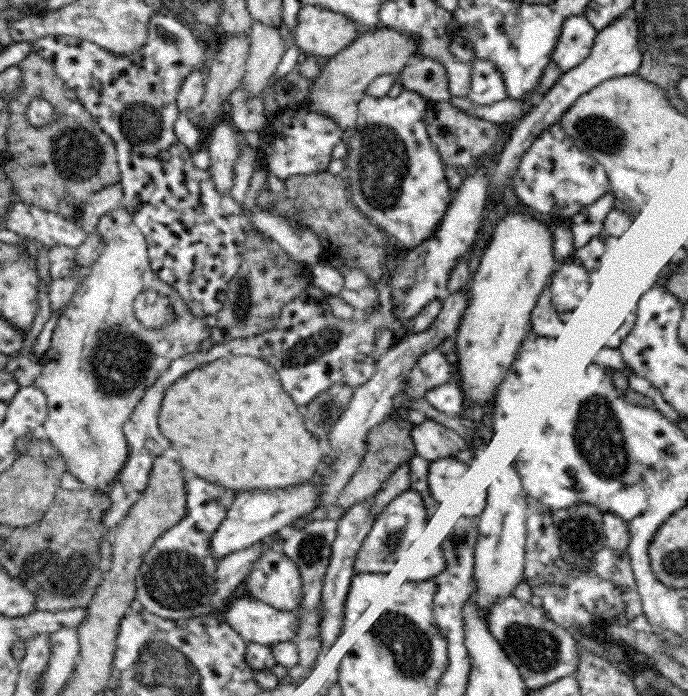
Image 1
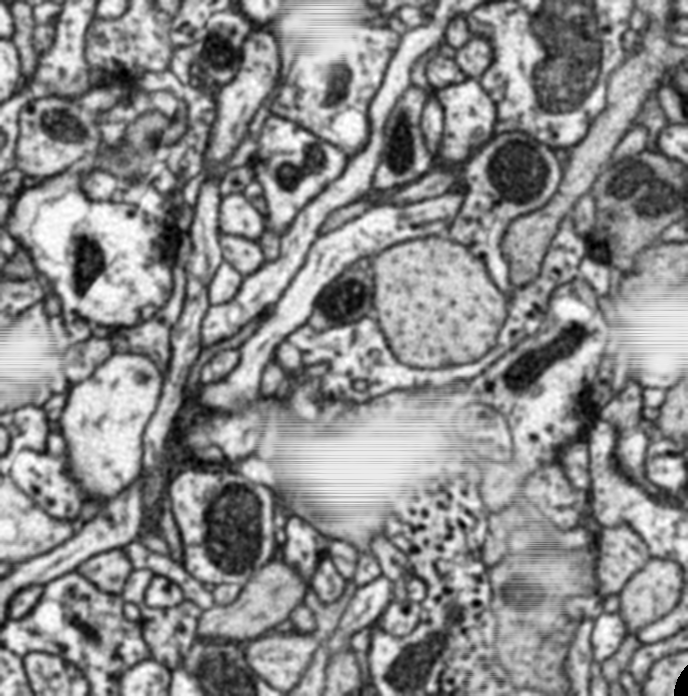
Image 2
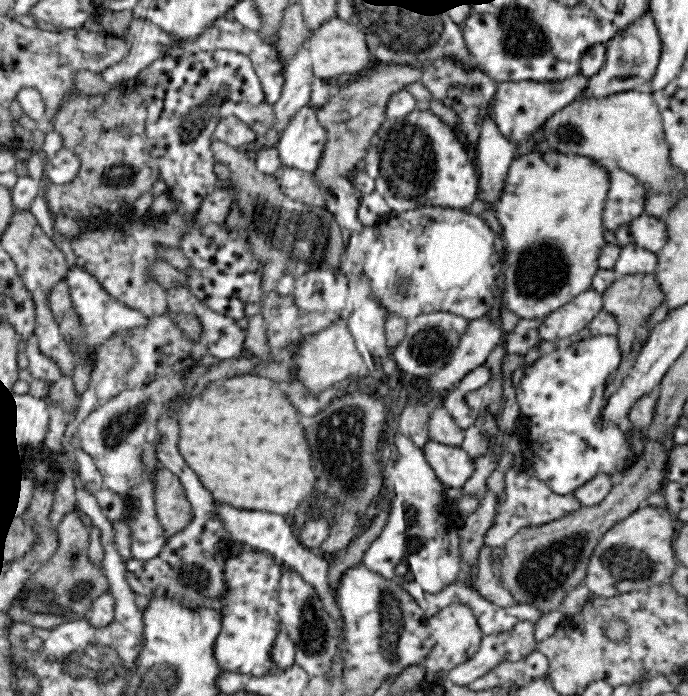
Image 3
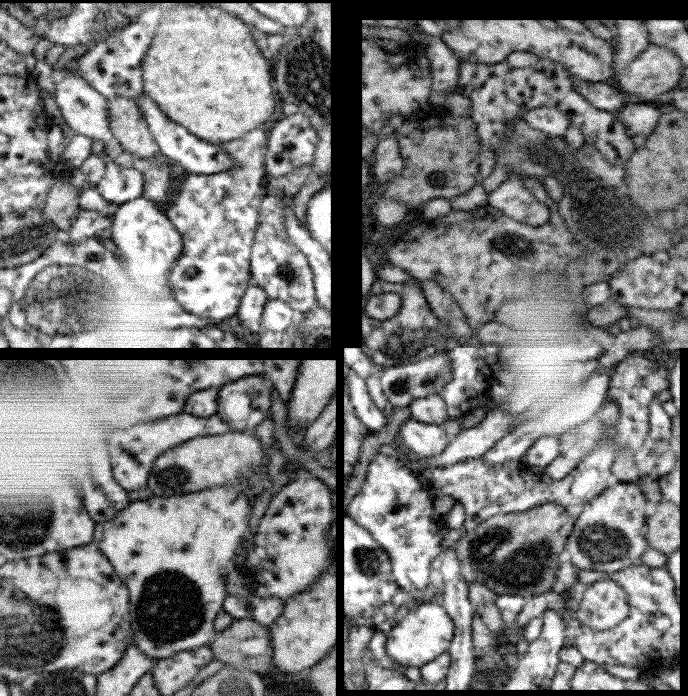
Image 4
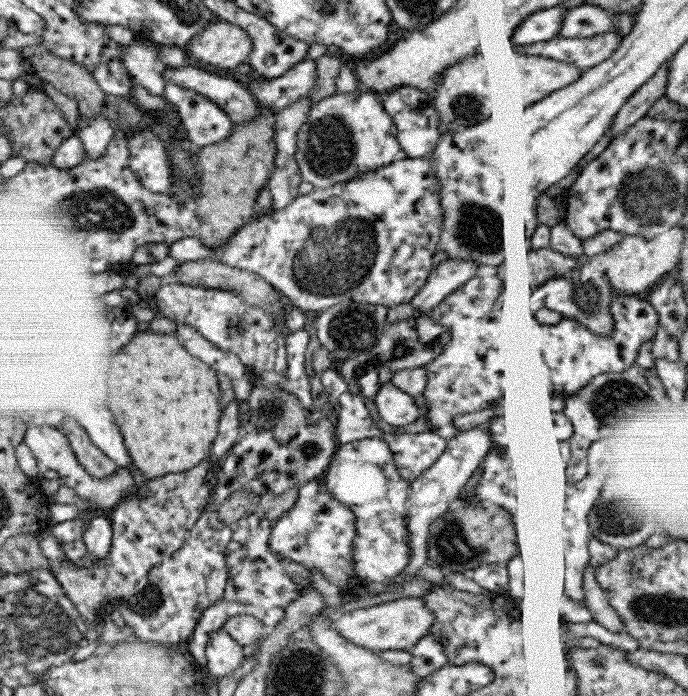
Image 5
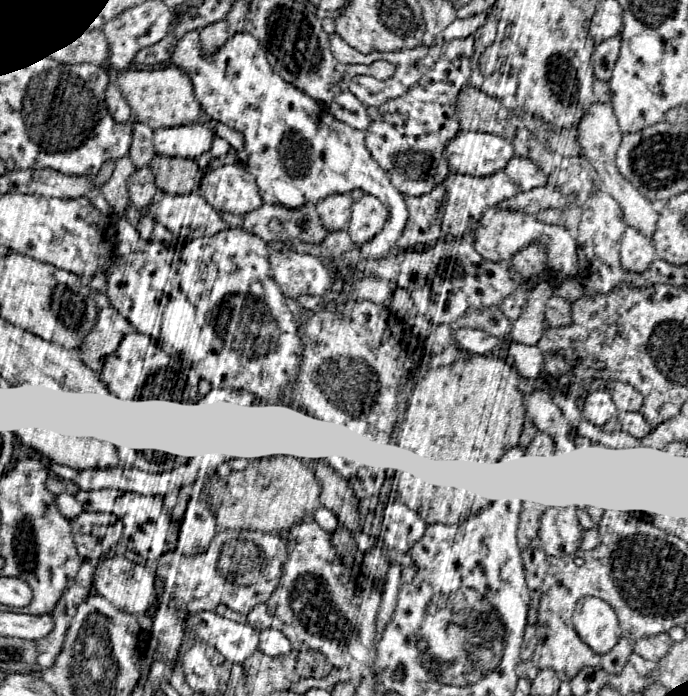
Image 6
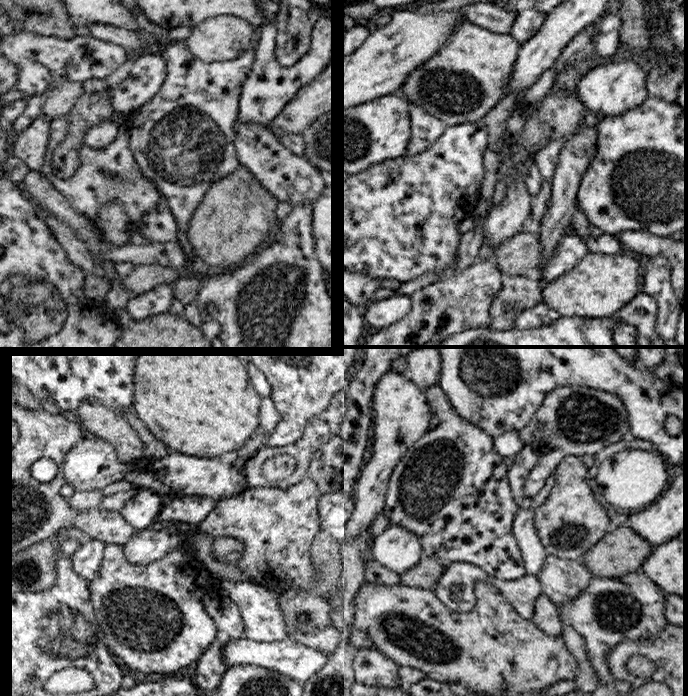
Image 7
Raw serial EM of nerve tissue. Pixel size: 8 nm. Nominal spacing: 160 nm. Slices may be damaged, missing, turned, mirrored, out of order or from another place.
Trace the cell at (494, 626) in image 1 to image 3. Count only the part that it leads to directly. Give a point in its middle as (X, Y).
(514, 647)

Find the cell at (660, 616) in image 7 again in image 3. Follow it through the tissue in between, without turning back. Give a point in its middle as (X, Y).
(661, 640)

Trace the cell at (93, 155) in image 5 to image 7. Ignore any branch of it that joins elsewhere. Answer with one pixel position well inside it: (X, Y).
(148, 73)

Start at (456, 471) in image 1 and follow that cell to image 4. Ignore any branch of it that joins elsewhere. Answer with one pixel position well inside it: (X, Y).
(428, 440)

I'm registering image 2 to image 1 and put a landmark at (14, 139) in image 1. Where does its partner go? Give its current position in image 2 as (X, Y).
(580, 620)

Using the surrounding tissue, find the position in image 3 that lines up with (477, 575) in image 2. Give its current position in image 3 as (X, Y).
(166, 185)

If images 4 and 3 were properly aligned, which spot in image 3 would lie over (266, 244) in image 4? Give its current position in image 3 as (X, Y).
(294, 615)

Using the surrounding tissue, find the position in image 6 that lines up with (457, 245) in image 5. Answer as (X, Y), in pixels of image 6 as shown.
(182, 228)

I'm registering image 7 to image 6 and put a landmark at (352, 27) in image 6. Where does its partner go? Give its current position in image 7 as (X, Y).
(579, 483)

